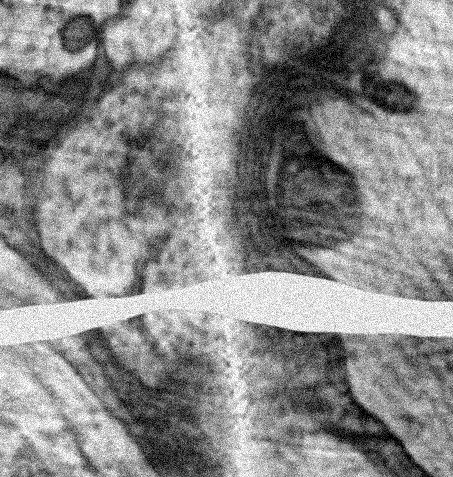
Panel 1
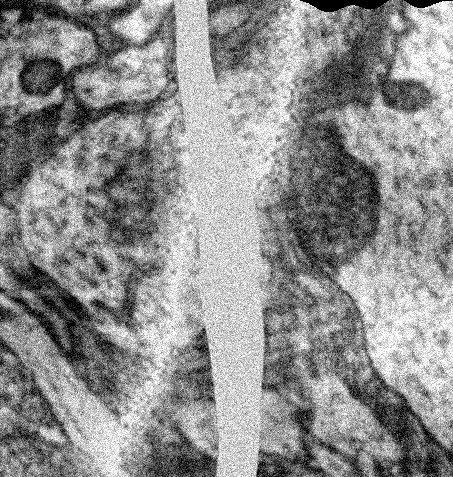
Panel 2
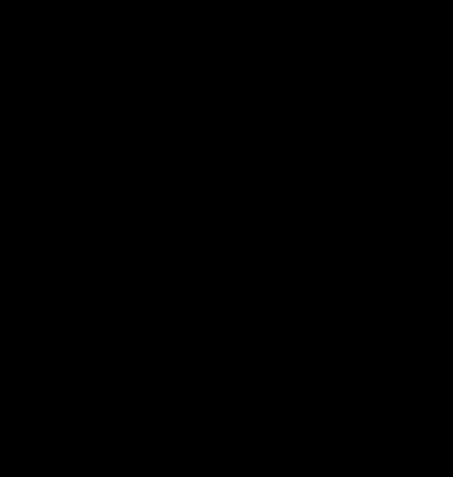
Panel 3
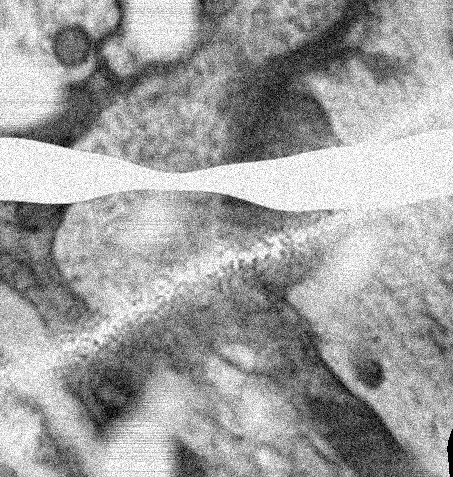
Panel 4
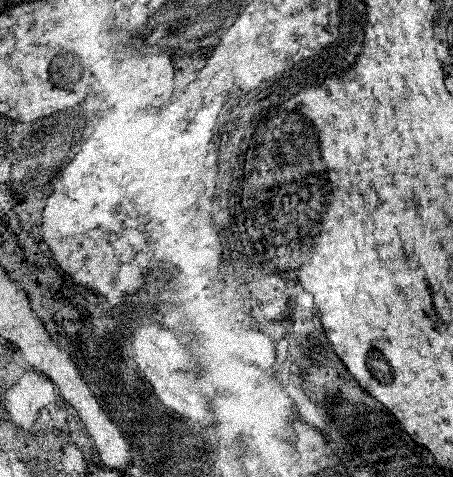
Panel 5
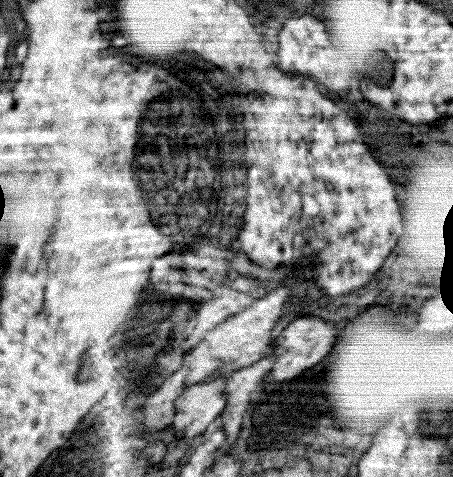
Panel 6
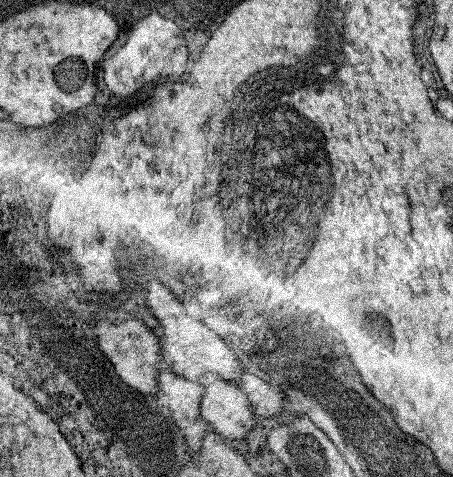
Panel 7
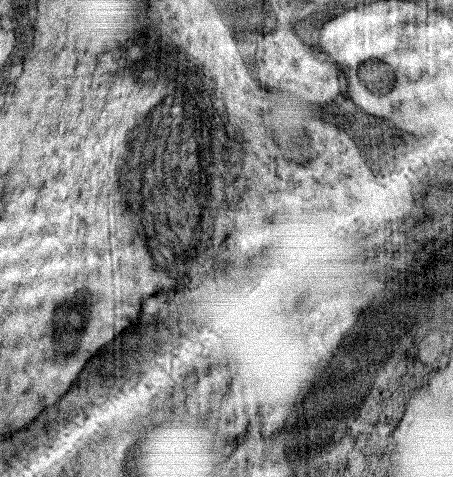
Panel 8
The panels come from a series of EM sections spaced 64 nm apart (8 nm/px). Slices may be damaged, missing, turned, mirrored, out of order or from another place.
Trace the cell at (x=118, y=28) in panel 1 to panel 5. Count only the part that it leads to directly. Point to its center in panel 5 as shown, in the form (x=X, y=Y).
(x=144, y=82)

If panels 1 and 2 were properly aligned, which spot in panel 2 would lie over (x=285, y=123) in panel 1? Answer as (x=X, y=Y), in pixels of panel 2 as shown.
(x=307, y=137)

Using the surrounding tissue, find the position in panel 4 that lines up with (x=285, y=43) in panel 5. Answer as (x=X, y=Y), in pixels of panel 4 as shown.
(x=280, y=25)

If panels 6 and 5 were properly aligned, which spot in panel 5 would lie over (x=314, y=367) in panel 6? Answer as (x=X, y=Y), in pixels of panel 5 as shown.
(x=138, y=382)

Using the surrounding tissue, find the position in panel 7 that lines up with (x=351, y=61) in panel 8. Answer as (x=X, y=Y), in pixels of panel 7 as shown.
(x=90, y=55)

